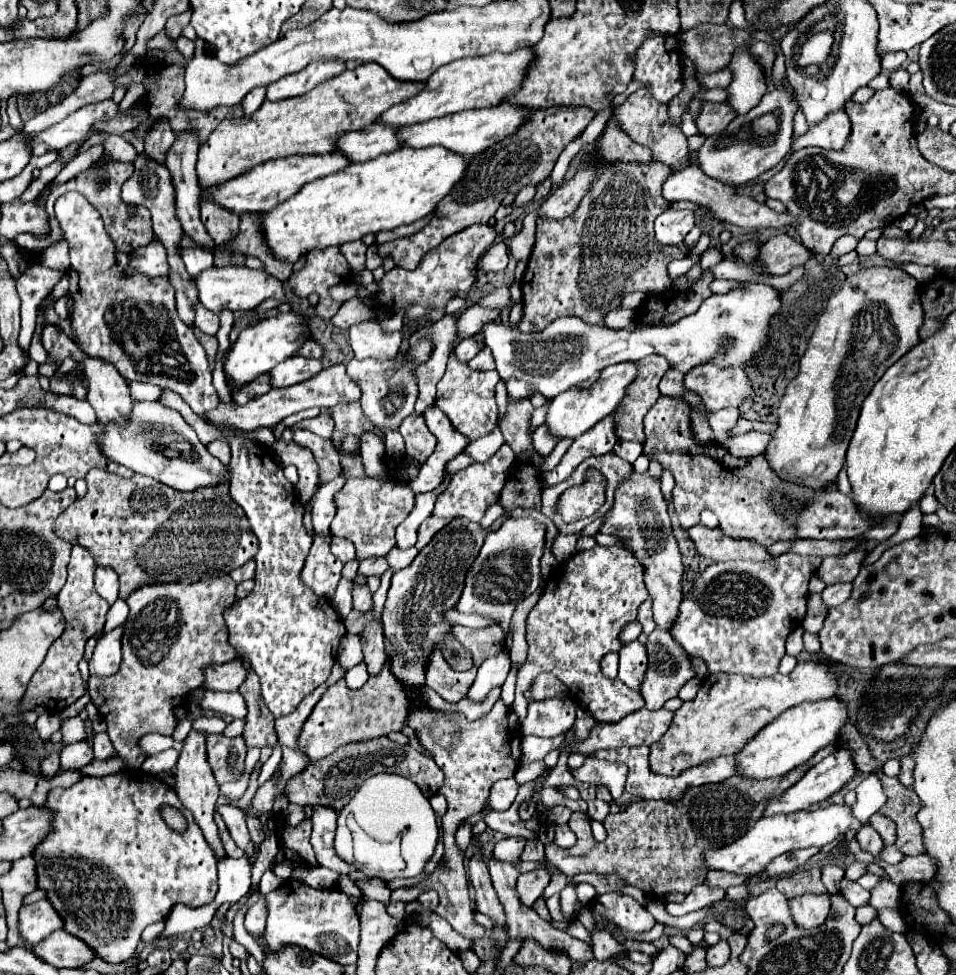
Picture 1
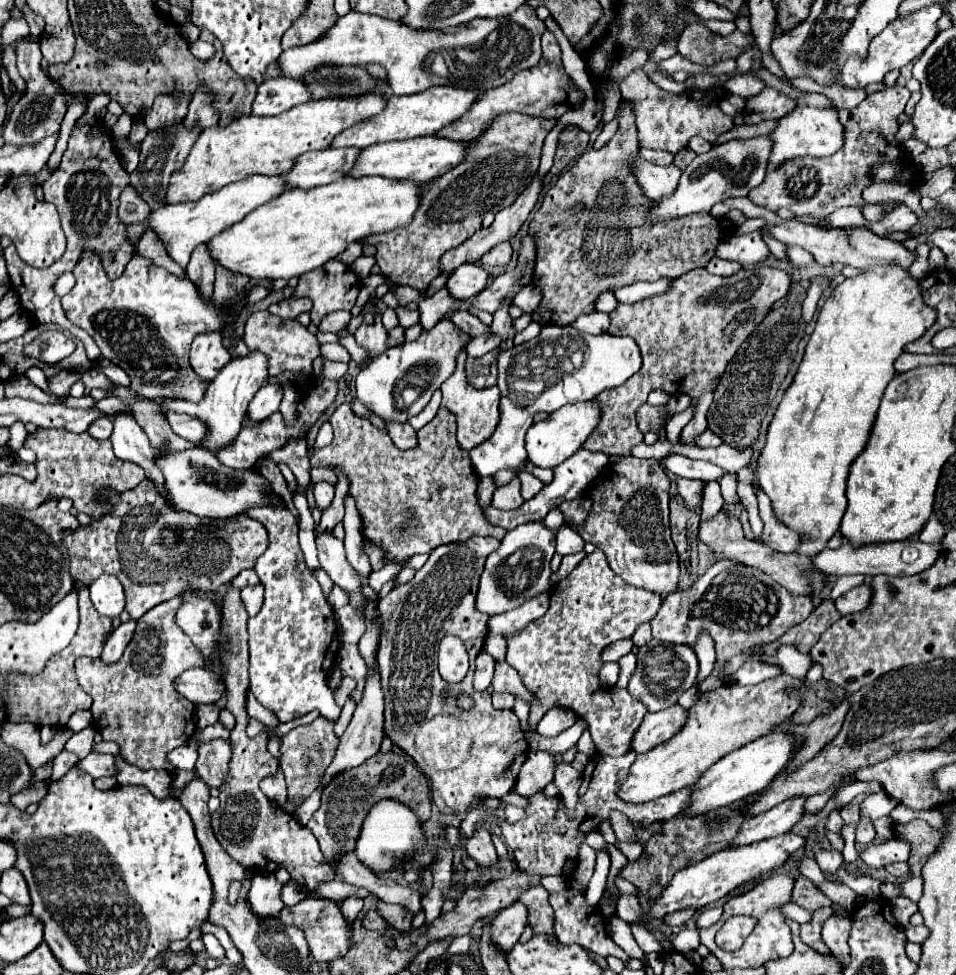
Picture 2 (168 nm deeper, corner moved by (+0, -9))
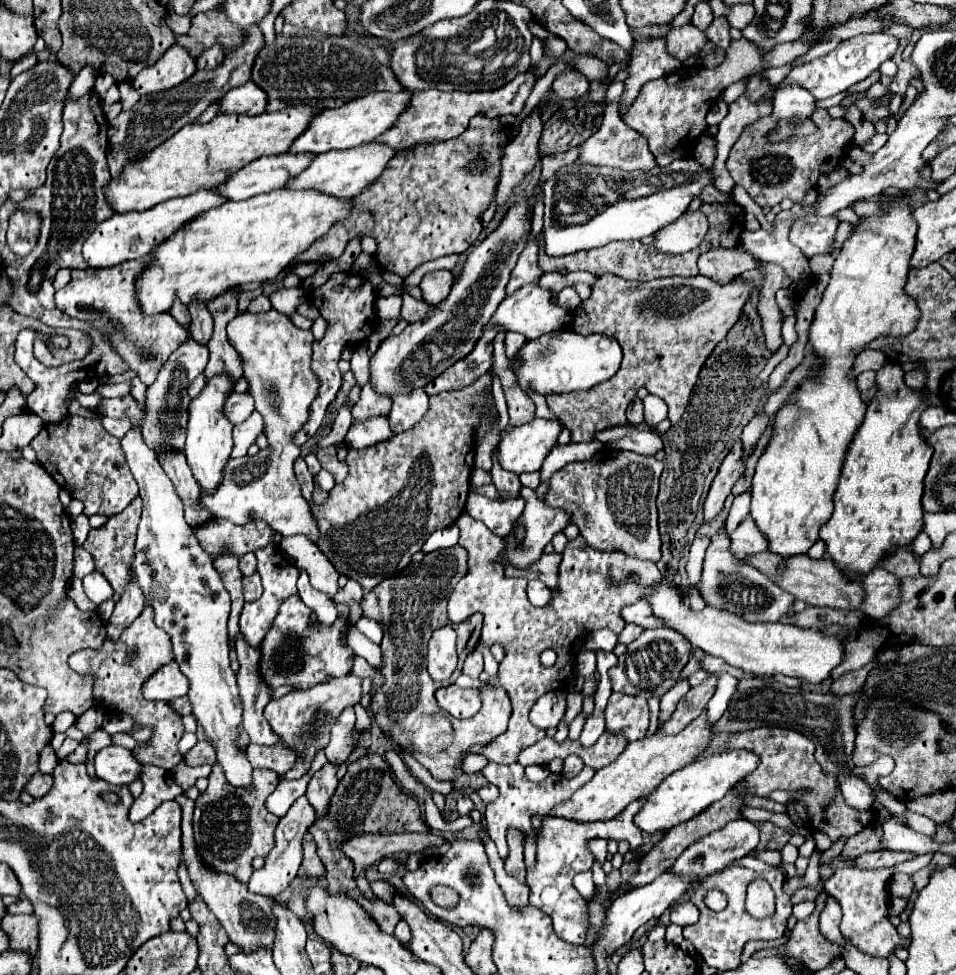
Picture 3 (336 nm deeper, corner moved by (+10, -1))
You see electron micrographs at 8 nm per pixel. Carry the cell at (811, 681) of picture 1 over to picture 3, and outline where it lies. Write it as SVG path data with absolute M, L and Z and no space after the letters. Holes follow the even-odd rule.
M702 712L702 716L690 722L676 736L654 734L650 738L630 742L626 750L610 766L598 770L590 782L586 782L580 790L576 790L572 798L554 806L550 814L574 822L598 822L598 820L604 822L616 818L632 800L650 794L650 790L654 790L654 786L658 786L666 776L694 762L696 754L700 754L710 740L712 740L712 726L706 724L706 712Z

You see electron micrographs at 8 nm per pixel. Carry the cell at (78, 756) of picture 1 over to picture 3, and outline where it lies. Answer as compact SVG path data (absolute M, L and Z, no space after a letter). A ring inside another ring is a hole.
M108 746L94 758L96 776L110 784L130 784L140 778L142 764L134 758L132 750L122 746Z

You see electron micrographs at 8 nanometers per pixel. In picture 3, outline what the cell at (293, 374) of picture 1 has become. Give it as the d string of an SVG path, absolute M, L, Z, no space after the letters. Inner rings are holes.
M232 394L226 404L224 404L224 416L230 420L230 424L240 424L244 422L254 410L254 398L246 394Z

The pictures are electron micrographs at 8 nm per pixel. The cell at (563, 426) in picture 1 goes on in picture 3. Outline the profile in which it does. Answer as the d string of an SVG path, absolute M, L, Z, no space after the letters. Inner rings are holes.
M542 418L508 430L498 444L498 464L514 474L540 470L546 454L556 444L560 430L560 422Z

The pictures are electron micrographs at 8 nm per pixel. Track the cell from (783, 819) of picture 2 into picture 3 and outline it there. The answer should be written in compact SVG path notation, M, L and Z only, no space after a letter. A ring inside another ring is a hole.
M738 818L738 820L728 822L724 828L716 830L716 832L710 832L706 838L700 838L692 846L688 846L678 856L678 860L670 866L670 872L686 876L692 882L702 882L706 876L724 870L732 860L738 860L738 858L754 852L756 846L758 846L758 828L756 828L756 824L750 822L750 820Z

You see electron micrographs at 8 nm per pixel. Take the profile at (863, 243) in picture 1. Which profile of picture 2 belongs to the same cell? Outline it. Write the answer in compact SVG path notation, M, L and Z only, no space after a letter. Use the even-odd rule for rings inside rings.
M798 246L788 248L788 258L790 258L796 266L812 266L812 264L816 264L816 260L814 260L806 250L802 250L802 248L798 248Z

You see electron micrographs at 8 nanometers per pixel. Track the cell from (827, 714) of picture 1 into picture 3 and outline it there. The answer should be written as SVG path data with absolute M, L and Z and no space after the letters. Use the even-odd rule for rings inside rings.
M734 750L734 752L720 752L710 758L696 760L682 770L670 774L642 804L642 808L634 816L634 824L644 834L654 832L666 832L694 816L698 816L702 810L706 810L710 804L724 798L724 794L740 782L746 774L754 772L758 766L758 756L750 754L748 750Z

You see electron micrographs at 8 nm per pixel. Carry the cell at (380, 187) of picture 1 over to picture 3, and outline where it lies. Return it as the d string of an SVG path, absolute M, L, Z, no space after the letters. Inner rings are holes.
M272 190L268 194L258 194L242 202L226 202L202 212L150 252L152 260L136 278L136 302L140 306L140 312L146 316L154 316L170 312L174 298L180 298L180 302L188 306L192 300L208 302L234 286L274 280L292 262L292 258L296 258L310 246L310 242L326 234L326 230L330 230L336 220L346 218L346 214L350 214L350 206L350 200L330 198L314 190Z

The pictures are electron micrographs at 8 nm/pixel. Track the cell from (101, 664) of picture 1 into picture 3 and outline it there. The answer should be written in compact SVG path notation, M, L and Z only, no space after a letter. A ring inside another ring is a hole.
M134 572L130 574L130 584L126 586L124 594L120 596L120 600L116 602L116 608L110 616L110 620L106 622L106 634L108 638L118 638L122 634L124 628L128 628L144 610L144 598L142 598L142 590L134 578Z

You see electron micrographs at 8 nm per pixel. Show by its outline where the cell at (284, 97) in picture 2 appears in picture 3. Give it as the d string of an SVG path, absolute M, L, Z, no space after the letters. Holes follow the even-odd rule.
M246 82L246 86L240 86L238 90L230 90L230 94L224 94L220 98L220 114L246 114L246 116L258 116L266 108L266 94L254 86L254 82Z

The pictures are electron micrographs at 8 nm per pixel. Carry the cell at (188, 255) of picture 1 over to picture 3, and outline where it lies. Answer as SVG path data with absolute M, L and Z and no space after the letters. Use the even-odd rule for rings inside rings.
M200 190L198 194L190 194L186 198L172 198L170 202L162 202L150 210L144 210L142 214L112 214L112 218L100 222L84 240L84 262L90 268L106 268L146 256L158 242L162 242L162 238L168 238L170 234L174 234L174 230L182 228L204 210L210 210L218 204L224 202L222 198L214 198L214 190Z

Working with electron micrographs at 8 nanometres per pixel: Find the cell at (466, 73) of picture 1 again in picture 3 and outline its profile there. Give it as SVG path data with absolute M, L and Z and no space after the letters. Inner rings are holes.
M378 92L378 94L366 94L362 98L350 100L340 108L324 108L322 112L314 114L308 128L292 142L288 152L322 154L328 150L342 150L342 148L352 148L358 144L372 142L378 134L382 134L394 124L394 118L402 112L402 106L406 106L406 100L410 100L410 96L412 96L410 92L402 92L402 94Z

